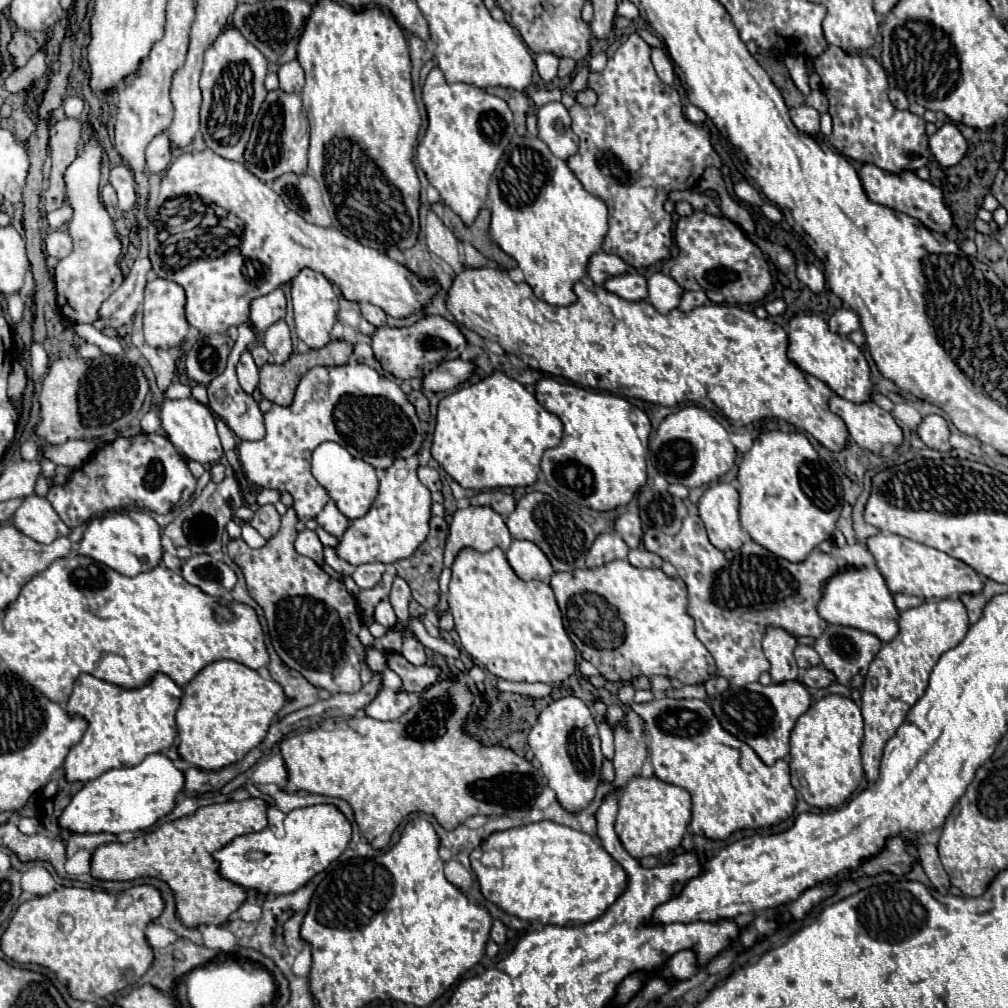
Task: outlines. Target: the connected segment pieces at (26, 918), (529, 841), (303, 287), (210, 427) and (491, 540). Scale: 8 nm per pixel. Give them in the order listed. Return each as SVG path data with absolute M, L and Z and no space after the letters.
M151 885L125 891L129 905L117 905L117 893L63 887L45 897L25 901L15 911L1 937L1 951L15 963L35 963L51 969L79 1001L97 1001L137 983L153 963L145 929L163 911L163 899Z
M553 821L497 831L483 841L481 851L482 857L477 849L471 853L479 891L505 913L525 921L583 925L601 917L627 887L627 873L597 841Z
M303 269L293 281L291 281L291 303L295 313L295 329L299 339L309 345L311 349L325 347L331 341L331 329L337 321L337 309L339 299L333 291L333 285L317 271Z
M193 397L177 399L177 401L163 399L159 411L161 411L163 431L169 435L169 441L173 443L173 447L179 453L183 453L185 457L189 457L193 461L199 461L201 465L213 465L225 455L219 435L217 435L217 429L215 429L215 419L205 405L201 405Z
M469 505L453 515L445 547L445 567L451 567L455 555L465 547L479 553L487 553L493 547L507 551L511 541L511 533L499 513L489 507Z

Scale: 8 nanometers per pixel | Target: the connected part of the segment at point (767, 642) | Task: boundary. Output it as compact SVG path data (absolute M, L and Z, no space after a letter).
M767 629L767 635L763 639L763 651L767 661L771 663L769 673L773 683L799 681L799 667L793 657L795 645L797 641L783 629Z

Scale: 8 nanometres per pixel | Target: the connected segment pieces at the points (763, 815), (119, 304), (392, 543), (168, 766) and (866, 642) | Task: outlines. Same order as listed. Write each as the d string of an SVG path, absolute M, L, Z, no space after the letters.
M661 697L643 705L633 703L631 709L643 717L645 731L651 735L651 763L655 775L665 783L683 787L691 795L693 799L691 829L695 835L703 835L715 841L727 839L739 829L771 827L793 815L797 795L789 781L789 765L781 759L775 765L767 767L749 745L721 729L713 709L705 701Z
M137 257L121 287L113 291L111 297L101 305L99 311L101 319L93 323L97 329L103 329L105 325L121 329L123 325L131 323L137 307L143 303L143 289L147 285L149 271L151 271L149 257Z
M395 459L395 463L385 469L385 475L379 485L379 495L373 501L369 513L349 523L349 529L339 541L337 555L349 561L351 565L375 561L393 563L411 557L429 533L431 505L431 491L419 481L417 471L407 469L405 459Z
M163 753L145 757L135 767L121 767L103 773L101 777L87 781L79 793L73 795L71 803L59 817L59 827L75 835L95 833L125 833L151 827L159 817L167 815L183 791L183 773L175 769L173 761Z
M827 625L823 635L815 639L813 649L819 653L819 657L823 661L823 667L827 667L835 675L837 683L841 683L841 685L845 685L849 689L857 689L857 687L863 685L863 679L867 675L869 663L877 655L877 651L881 649L881 641L875 635L859 631L859 629L853 629L853 627Z

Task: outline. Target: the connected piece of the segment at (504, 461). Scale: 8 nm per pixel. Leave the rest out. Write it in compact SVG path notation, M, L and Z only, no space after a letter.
M497 371L439 401L431 455L465 489L527 487L537 481L543 451L557 447L561 437L559 417L543 409L521 383Z

